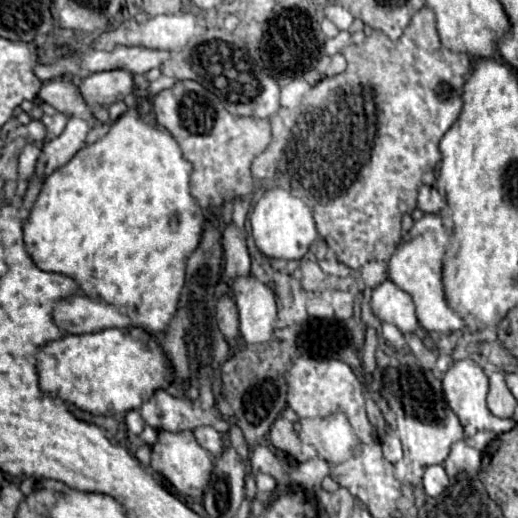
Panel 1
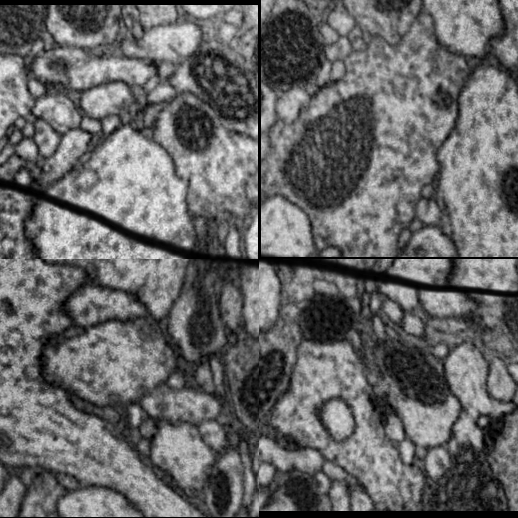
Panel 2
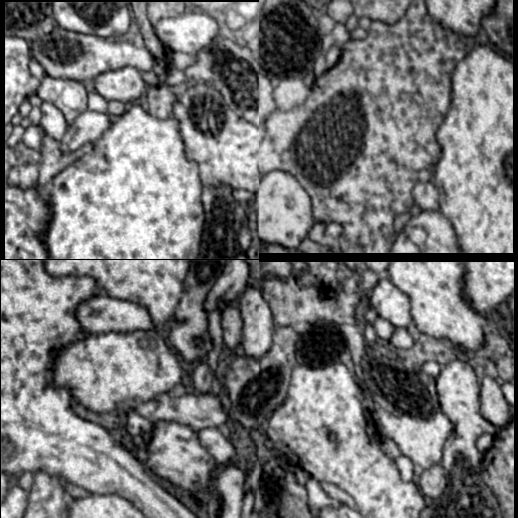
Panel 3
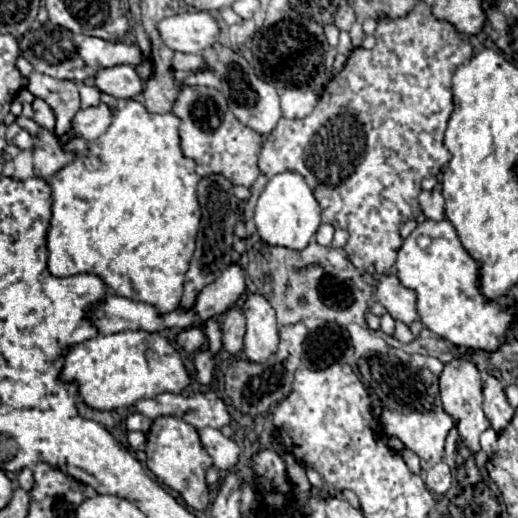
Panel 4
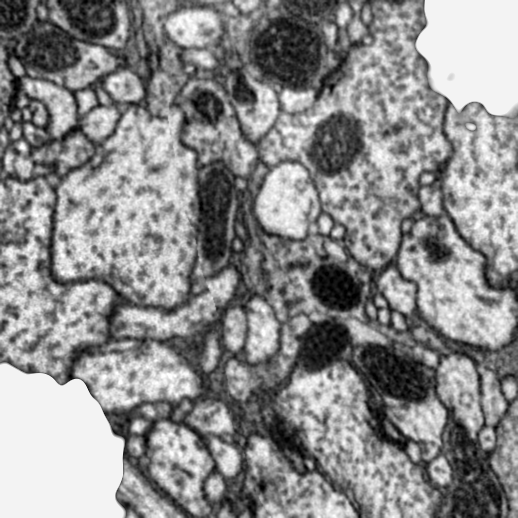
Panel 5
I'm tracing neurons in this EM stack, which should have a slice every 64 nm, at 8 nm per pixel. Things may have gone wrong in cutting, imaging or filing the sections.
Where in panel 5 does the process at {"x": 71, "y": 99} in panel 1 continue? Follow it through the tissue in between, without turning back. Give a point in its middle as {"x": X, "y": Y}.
{"x": 62, "y": 105}

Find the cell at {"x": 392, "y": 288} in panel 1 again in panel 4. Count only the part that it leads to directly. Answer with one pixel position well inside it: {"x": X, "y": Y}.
{"x": 401, "y": 304}

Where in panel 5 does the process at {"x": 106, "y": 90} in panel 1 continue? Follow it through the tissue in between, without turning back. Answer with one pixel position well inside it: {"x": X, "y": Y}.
{"x": 125, "y": 87}

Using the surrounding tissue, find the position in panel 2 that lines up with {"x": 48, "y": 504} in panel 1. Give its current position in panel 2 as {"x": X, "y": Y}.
{"x": 49, "y": 497}

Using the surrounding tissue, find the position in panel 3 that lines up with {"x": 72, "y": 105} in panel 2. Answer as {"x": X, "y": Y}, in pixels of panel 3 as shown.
{"x": 82, "y": 90}

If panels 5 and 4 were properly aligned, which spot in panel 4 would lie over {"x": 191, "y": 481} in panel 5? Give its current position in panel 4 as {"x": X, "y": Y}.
{"x": 190, "y": 475}

